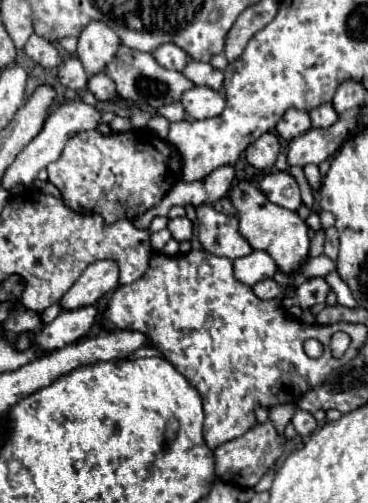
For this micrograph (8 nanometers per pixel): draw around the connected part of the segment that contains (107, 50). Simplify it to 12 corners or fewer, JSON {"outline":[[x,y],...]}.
{"outline":[[89,22],[77,42],[87,74],[103,72],[119,36],[105,22]]}

